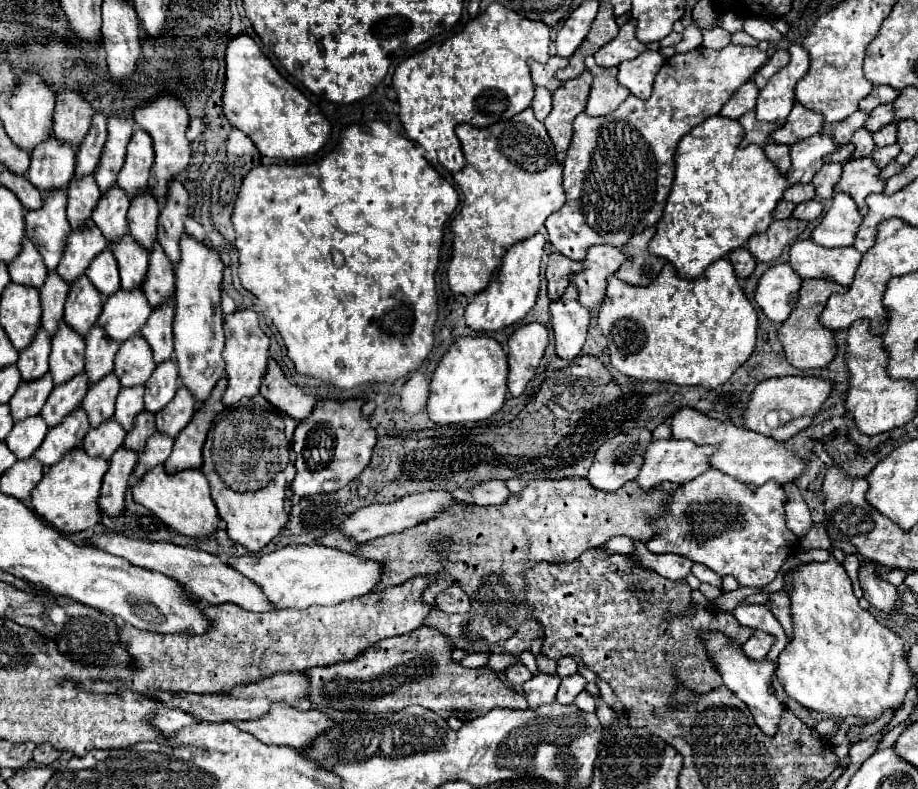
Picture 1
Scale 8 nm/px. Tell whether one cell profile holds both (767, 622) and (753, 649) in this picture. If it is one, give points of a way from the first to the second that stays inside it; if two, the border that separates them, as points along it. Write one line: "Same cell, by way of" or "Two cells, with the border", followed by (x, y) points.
Two cells, with the border (754, 631), (762, 630), (763, 632), (766, 632), (767, 634), (770, 634), (771, 636), (775, 637), (774, 645), (771, 646), (771, 649), (766, 659)

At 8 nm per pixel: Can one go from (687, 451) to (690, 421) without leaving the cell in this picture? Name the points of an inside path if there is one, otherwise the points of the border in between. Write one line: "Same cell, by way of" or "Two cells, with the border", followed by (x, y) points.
Two cells, with the border (671, 437), (677, 440), (691, 440), (691, 442), (699, 446), (716, 445), (718, 450), (710, 457), (711, 468)

